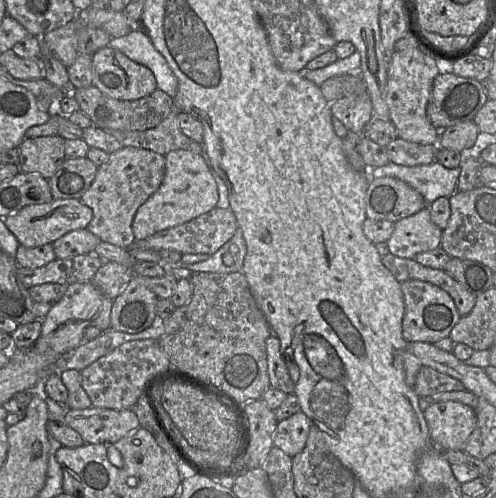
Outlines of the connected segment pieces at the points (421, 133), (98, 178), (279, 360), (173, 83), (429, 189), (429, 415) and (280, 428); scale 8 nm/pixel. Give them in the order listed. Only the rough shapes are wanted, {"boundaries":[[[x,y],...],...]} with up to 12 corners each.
{"boundaries":[[[417,48],[389,61],[387,106],[397,138],[439,143],[427,117],[444,65]],[[122,146],[80,201],[101,241],[131,248],[138,208],[161,185],[165,156]],[[271,334],[266,340],[267,372],[272,388],[293,394],[295,382]],[[139,28],[110,39],[109,47],[148,67],[157,88],[174,98],[178,81]],[[438,161],[402,166],[389,162],[371,177],[393,177],[418,191],[428,206],[457,192],[460,168]],[[441,401],[424,411],[432,443],[464,450],[474,410]],[[299,411],[278,422],[273,444],[293,457],[311,420]]]}

